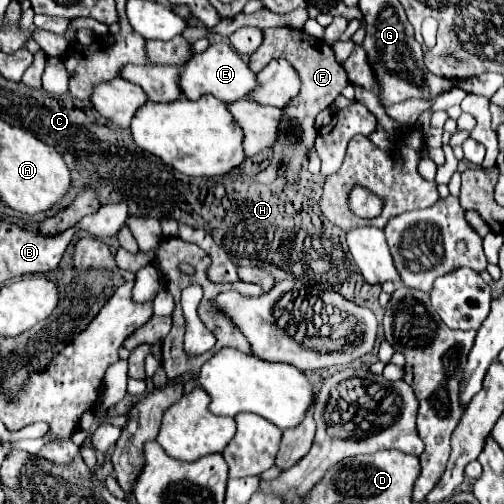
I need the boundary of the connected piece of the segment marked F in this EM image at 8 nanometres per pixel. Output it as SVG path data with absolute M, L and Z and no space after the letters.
M270 27L262 29L262 45L256 49L254 55L250 55L250 69L262 71L272 59L288 59L292 63L294 71L300 75L300 95L284 107L284 119L280 119L280 135L276 143L272 145L274 155L280 155L280 161L284 165L284 179L286 183L298 183L300 181L300 169L302 163L308 161L308 153L314 149L316 141L316 129L314 129L314 117L332 105L332 101L342 93L342 89L348 85L348 77L344 67L334 59L332 47L322 41L314 39L308 33L300 29L290 27Z

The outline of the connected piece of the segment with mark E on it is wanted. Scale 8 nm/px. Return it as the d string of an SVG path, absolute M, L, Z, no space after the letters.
M224 41L212 43L204 53L192 55L182 67L180 67L180 91L188 99L200 99L204 93L212 93L216 99L224 103L232 103L236 99L248 97L248 93L256 87L254 73L248 69L248 65L242 61L242 57Z

